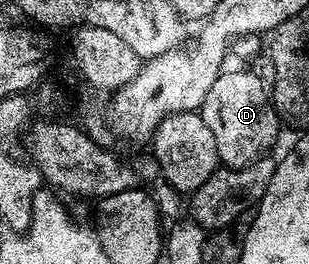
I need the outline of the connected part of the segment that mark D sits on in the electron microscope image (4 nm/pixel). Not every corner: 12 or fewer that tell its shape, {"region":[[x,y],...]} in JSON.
{"region":[[220,71],[201,114],[224,167],[264,158],[281,116],[264,80]]}

